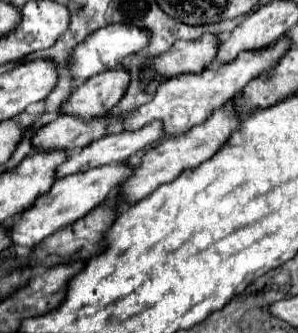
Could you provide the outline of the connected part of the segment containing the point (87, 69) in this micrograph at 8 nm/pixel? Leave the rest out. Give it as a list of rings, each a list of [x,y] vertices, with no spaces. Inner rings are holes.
[[[109,24],[105,28],[99,28],[97,32],[93,32],[85,42],[81,42],[81,46],[77,46],[77,50],[73,52],[71,58],[71,72],[75,76],[77,82],[85,82],[87,78],[105,72],[109,68],[115,68],[121,64],[123,58],[127,58],[129,54],[141,52],[147,44],[149,44],[151,36],[147,28],[139,28],[139,26],[131,26],[131,24]]]

